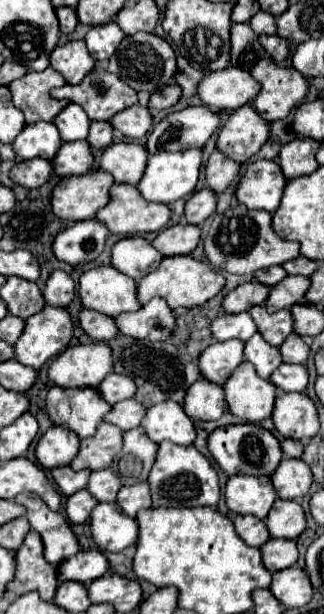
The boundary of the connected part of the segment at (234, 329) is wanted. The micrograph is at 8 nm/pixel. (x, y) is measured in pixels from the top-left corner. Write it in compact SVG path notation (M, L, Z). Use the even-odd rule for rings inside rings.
M240 312L234 316L224 314L210 324L210 330L214 334L214 340L218 340L218 342L230 340L230 338L238 338L238 340L246 342L246 340L250 340L252 334L256 334L254 320L250 318L248 312Z

